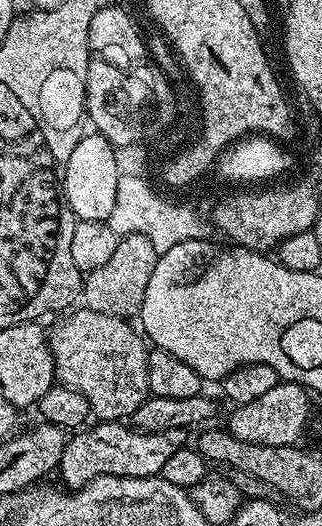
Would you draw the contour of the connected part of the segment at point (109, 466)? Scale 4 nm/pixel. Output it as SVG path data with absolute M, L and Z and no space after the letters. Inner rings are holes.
M96 422L77 431L73 436L76 437L73 440L71 437L64 445L58 469L58 476L64 479L63 487L68 490L85 488L96 476L129 476L130 478L159 476L162 466L166 466L167 460L173 454L178 454L178 450L189 443L189 433L183 428L162 430L161 432L142 432L133 430L124 422Z

